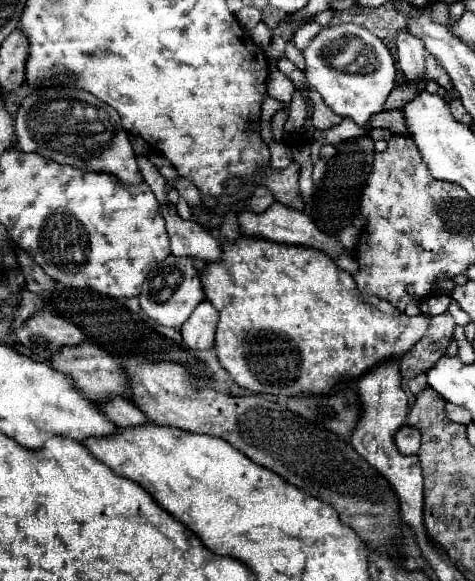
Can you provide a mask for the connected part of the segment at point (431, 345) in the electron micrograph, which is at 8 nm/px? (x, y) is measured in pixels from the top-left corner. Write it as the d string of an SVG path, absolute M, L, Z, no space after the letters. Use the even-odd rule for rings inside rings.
M439 314L433 316L429 330L425 336L401 358L401 376L405 380L413 378L417 372L429 370L441 354L445 354L445 348L449 344L449 338L453 336L455 320L451 314Z

